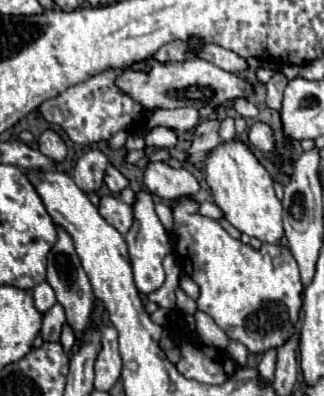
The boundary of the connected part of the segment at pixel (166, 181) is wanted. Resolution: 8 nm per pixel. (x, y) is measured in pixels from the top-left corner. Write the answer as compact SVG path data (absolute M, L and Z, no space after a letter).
M149 162L143 174L143 182L151 194L165 202L173 202L183 194L195 196L199 192L199 182L189 170L175 170L167 162Z

